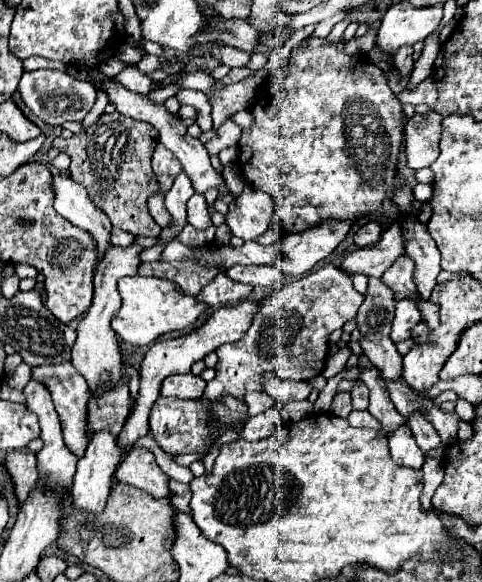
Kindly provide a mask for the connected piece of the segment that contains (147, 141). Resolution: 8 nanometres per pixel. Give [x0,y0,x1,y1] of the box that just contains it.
[52,112,160,238]

